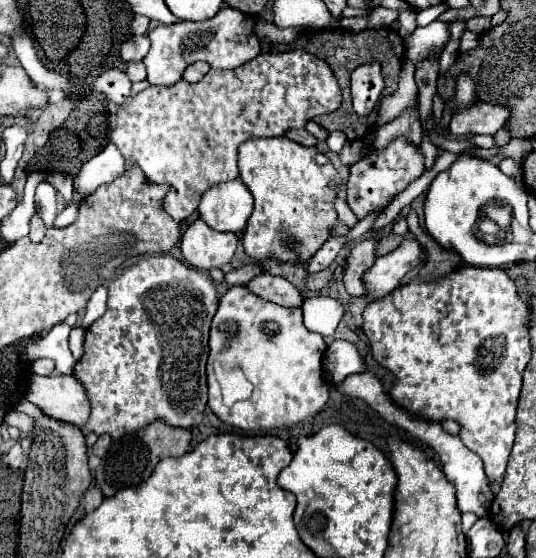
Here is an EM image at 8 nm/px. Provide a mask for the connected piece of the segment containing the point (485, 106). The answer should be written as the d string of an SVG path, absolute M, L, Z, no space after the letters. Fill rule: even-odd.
M481 103L467 109L467 113L457 111L451 119L450 133L454 136L471 134L495 135L509 119L509 109L493 103Z

